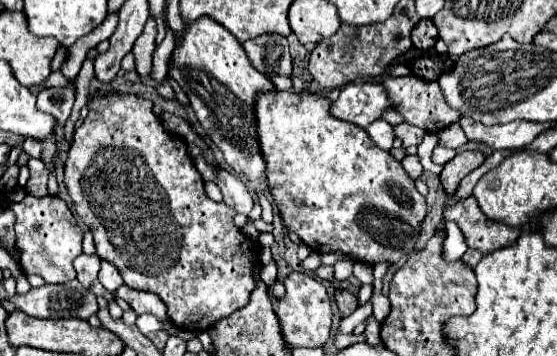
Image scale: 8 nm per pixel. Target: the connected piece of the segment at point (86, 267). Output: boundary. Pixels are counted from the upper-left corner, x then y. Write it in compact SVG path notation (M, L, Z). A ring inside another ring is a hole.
M82 253L82 255L78 255L74 259L74 267L76 267L76 273L78 273L78 281L86 289L90 289L96 295L102 295L104 299L112 299L112 293L108 293L100 285L100 281L98 281L98 271L100 271L100 259L98 259L98 255L86 255L86 253Z

